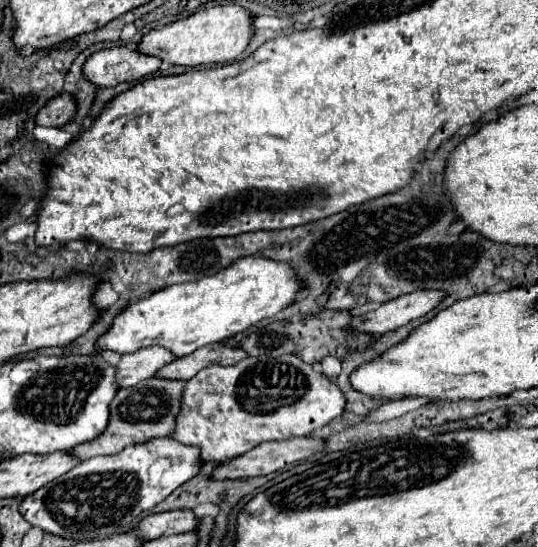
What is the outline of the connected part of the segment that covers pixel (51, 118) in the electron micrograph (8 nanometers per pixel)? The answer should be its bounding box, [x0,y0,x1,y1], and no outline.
[37,93,75,127]

